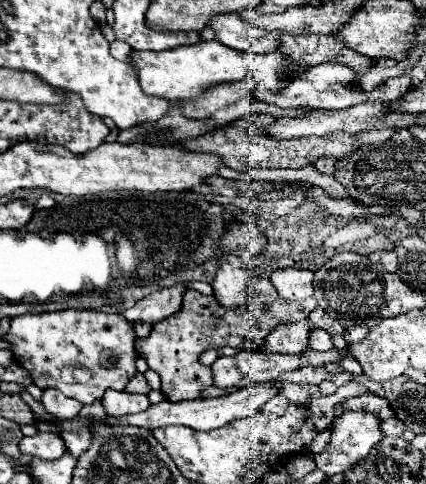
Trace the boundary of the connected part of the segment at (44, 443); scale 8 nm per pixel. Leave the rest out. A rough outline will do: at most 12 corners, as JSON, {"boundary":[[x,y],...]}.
{"boundary":[[37,433],[23,437],[23,453],[59,459],[65,443],[59,435]]}

